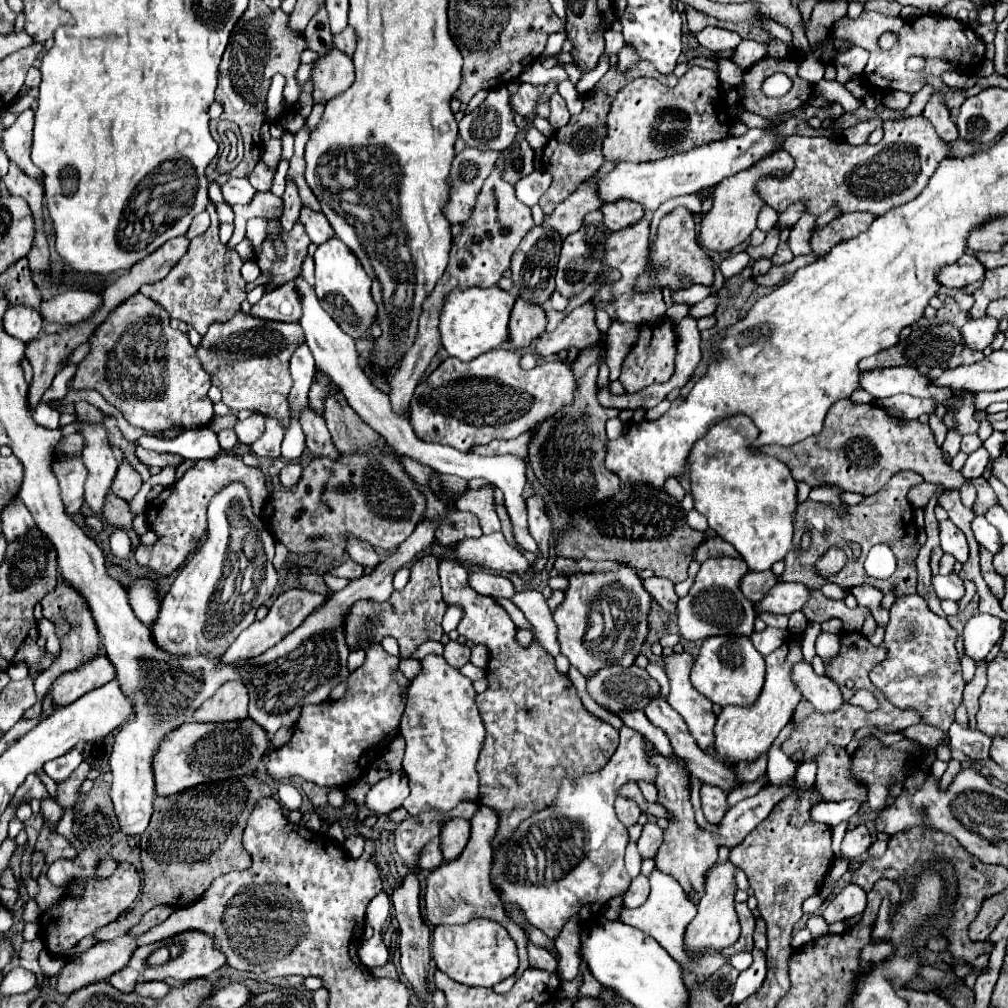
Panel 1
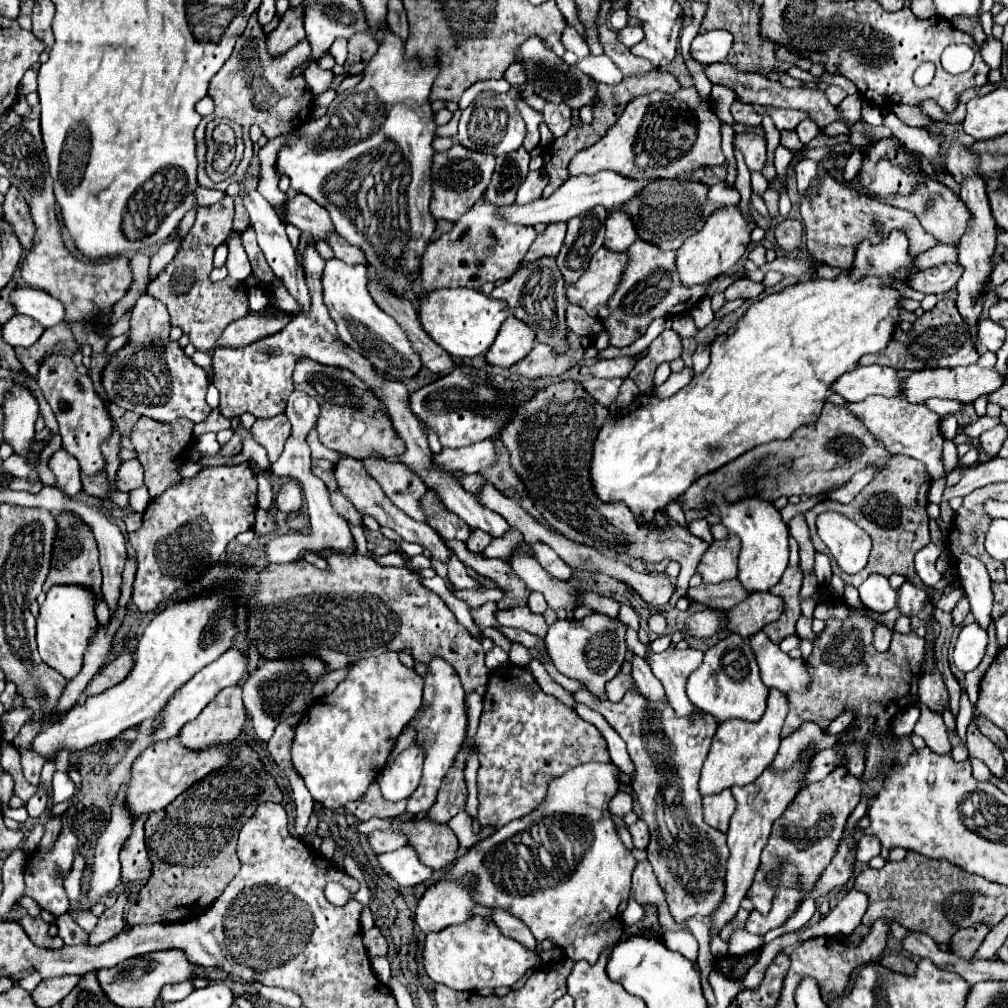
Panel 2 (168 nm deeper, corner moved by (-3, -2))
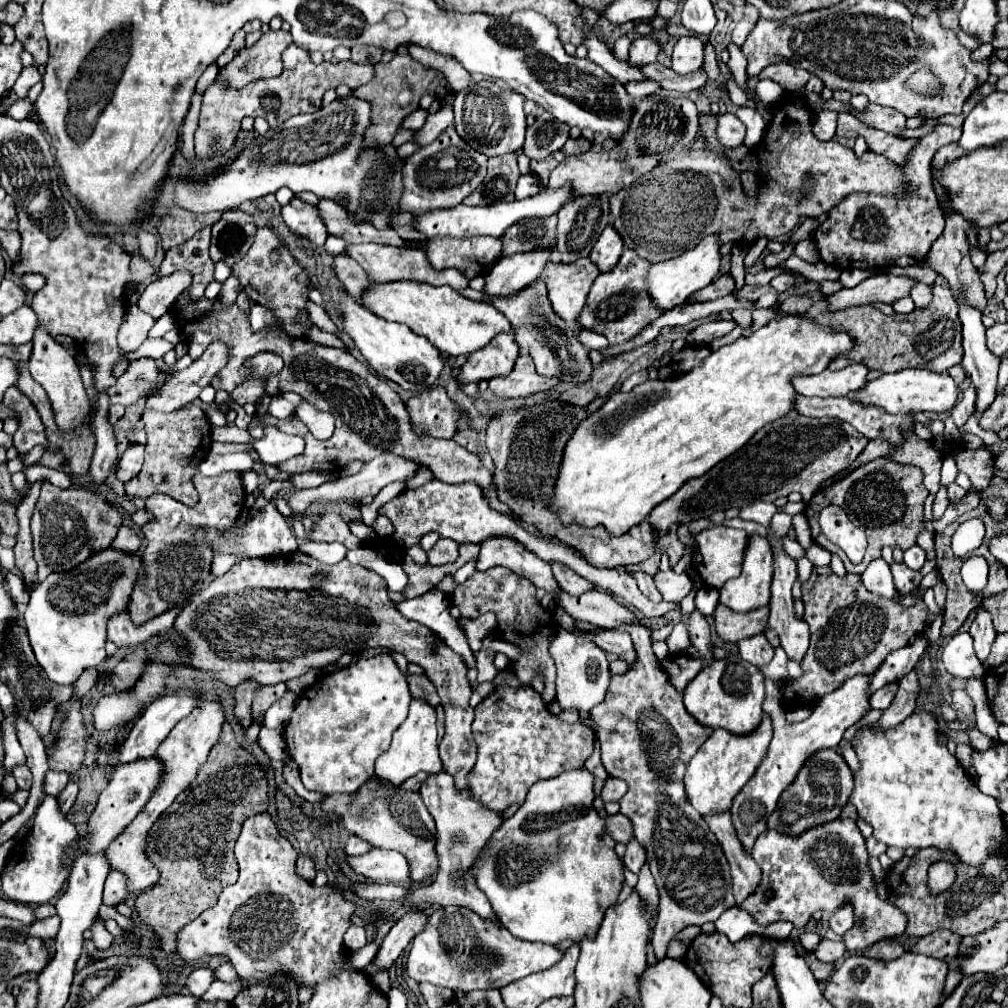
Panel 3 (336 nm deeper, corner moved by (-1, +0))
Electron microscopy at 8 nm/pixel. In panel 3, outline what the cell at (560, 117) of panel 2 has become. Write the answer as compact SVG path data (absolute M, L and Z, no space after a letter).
M549 112L537 118L533 126L527 128L527 138L523 144L523 154L531 160L543 160L555 150L563 148L569 140L569 126L551 118Z

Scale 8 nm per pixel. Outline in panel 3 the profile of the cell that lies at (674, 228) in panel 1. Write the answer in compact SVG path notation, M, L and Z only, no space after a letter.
M629 248L623 250L621 260L617 262L617 266L607 272L607 274L599 274L595 278L595 284L591 286L591 292L587 294L587 304L583 306L583 312L579 314L577 322L597 334L603 334L611 346L627 342L629 338L633 338L639 330L643 330L651 320L655 320L657 316L661 316L663 312L657 310L647 294L647 270L649 270L649 262L641 260L635 252L631 252Z

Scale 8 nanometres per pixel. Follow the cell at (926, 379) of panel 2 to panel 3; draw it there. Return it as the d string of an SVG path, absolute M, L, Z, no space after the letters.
M909 368L909 370L895 372L895 374L883 374L871 380L859 392L855 392L851 400L857 404L883 408L883 412L891 412L891 414L907 414L907 412L919 412L919 410L943 414L955 406L957 394L959 394L959 386L953 382L953 378L947 372L937 374L929 370Z

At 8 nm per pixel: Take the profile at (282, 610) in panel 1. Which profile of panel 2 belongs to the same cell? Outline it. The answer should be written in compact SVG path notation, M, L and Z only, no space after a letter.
M229 648L225 654L221 654L221 658L211 662L209 666L205 666L199 674L195 674L187 684L183 684L183 688L179 688L173 694L173 698L169 700L169 704L163 710L161 724L153 732L153 740L159 742L159 740L169 740L169 738L177 736L181 726L187 724L189 720L193 720L207 706L207 702L213 700L213 696L217 696L223 688L233 686L233 684L239 682L241 676L247 672L247 666L249 666L249 656L241 648Z

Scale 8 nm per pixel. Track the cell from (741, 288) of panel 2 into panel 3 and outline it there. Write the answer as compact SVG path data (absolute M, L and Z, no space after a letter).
M721 274L717 280L713 280L707 288L695 292L687 302L709 302L709 300L717 300L723 298L727 294L731 294L735 290L735 282L729 274Z

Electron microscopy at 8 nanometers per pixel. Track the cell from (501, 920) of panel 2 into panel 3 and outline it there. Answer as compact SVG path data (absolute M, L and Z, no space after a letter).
M431 774L429 780L421 784L419 792L423 796L423 802L429 814L435 818L435 824L437 824L439 868L437 868L435 880L429 886L409 890L409 896L401 904L415 906L415 908L421 904L439 904L439 906L455 904L455 906L471 908L483 918L495 918L495 912L487 896L479 890L479 886L475 884L475 878L471 876L471 866L475 858L479 858L483 844L487 844L491 834L499 828L499 824L503 824L503 814L487 810L487 806L475 800L471 792L457 790L451 774Z

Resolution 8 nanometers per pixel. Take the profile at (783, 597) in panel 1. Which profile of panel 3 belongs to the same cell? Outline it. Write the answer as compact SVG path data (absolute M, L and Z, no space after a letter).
M719 604L713 618L715 618L715 630L721 640L725 642L739 642L743 638L761 634L767 626L767 612L769 608L757 608L751 612L733 612L727 606Z

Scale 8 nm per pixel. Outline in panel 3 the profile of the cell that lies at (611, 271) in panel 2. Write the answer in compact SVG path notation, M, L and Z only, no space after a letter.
M579 258L575 264L547 262L539 280L547 286L547 298L555 314L563 316L565 322L573 322L583 310L587 292L597 276L595 264L589 258Z

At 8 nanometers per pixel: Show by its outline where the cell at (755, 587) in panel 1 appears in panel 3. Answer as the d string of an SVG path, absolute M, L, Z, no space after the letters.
M673 570L657 572L653 576L657 590L665 602L681 602L691 592L691 580L687 574L677 574Z

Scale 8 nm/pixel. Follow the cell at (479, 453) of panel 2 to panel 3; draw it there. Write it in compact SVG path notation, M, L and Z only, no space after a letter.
M381 454L377 456L375 460L371 460L369 464L365 464L361 468L359 474L355 476L341 476L337 480L329 480L317 488L303 488L303 490L293 490L285 496L285 502L287 506L293 510L293 514L303 514L309 510L311 504L315 502L347 502L347 500L361 500L365 496L377 496L377 492L387 486L389 482L395 482L395 480L409 480L415 472L417 472L419 464L413 462L413 460L405 460L401 456L395 456L395 454Z

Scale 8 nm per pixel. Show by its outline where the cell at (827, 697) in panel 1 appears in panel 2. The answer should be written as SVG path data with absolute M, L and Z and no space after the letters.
M757 632L749 638L749 644L757 656L761 678L765 686L777 688L787 694L787 690L809 690L809 672L803 658L793 659L779 650L765 632Z

